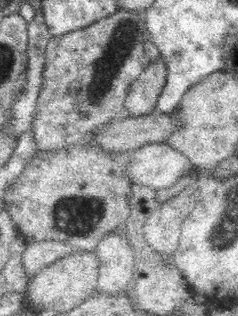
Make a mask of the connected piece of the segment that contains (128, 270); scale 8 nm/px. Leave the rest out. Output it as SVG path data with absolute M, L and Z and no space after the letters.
M110 234L98 244L100 278L98 292L120 294L134 276L134 252L127 241L118 234Z

